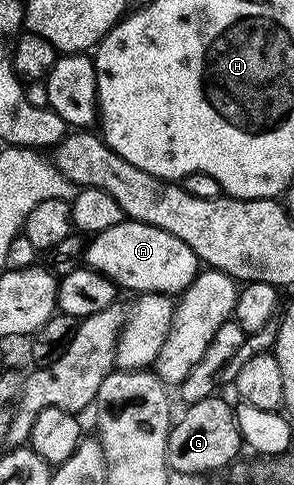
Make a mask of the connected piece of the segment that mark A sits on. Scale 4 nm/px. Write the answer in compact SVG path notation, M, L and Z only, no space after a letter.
M125 218L109 230L94 233L87 248L86 267L94 268L115 281L120 289L132 288L135 294L144 292L162 292L179 294L188 288L201 271L201 262L197 254L181 238L161 230L157 226L142 224Z

